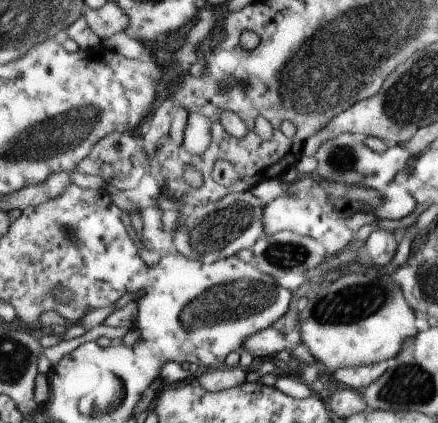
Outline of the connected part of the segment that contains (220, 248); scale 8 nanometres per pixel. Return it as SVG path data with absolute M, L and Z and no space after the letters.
M250 190L230 192L217 202L192 207L182 216L181 223L172 232L174 249L185 258L204 263L235 256L243 249L251 250L264 236L264 208L261 200L254 197Z

